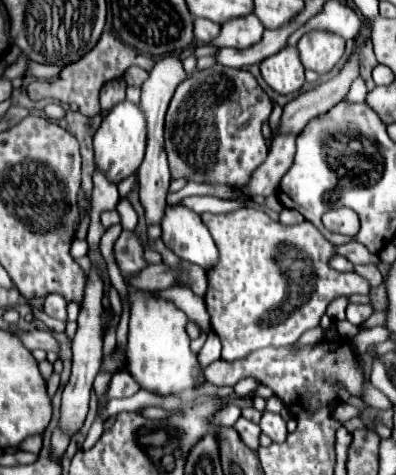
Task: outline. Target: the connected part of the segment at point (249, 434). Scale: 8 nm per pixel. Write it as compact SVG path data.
M240 417L240 419L236 421L234 429L238 431L238 435L240 435L240 439L246 443L246 447L250 447L252 451L258 451L258 447L260 447L260 443L258 443L258 439L260 439L260 427L258 427L256 423L246 421L244 417Z

